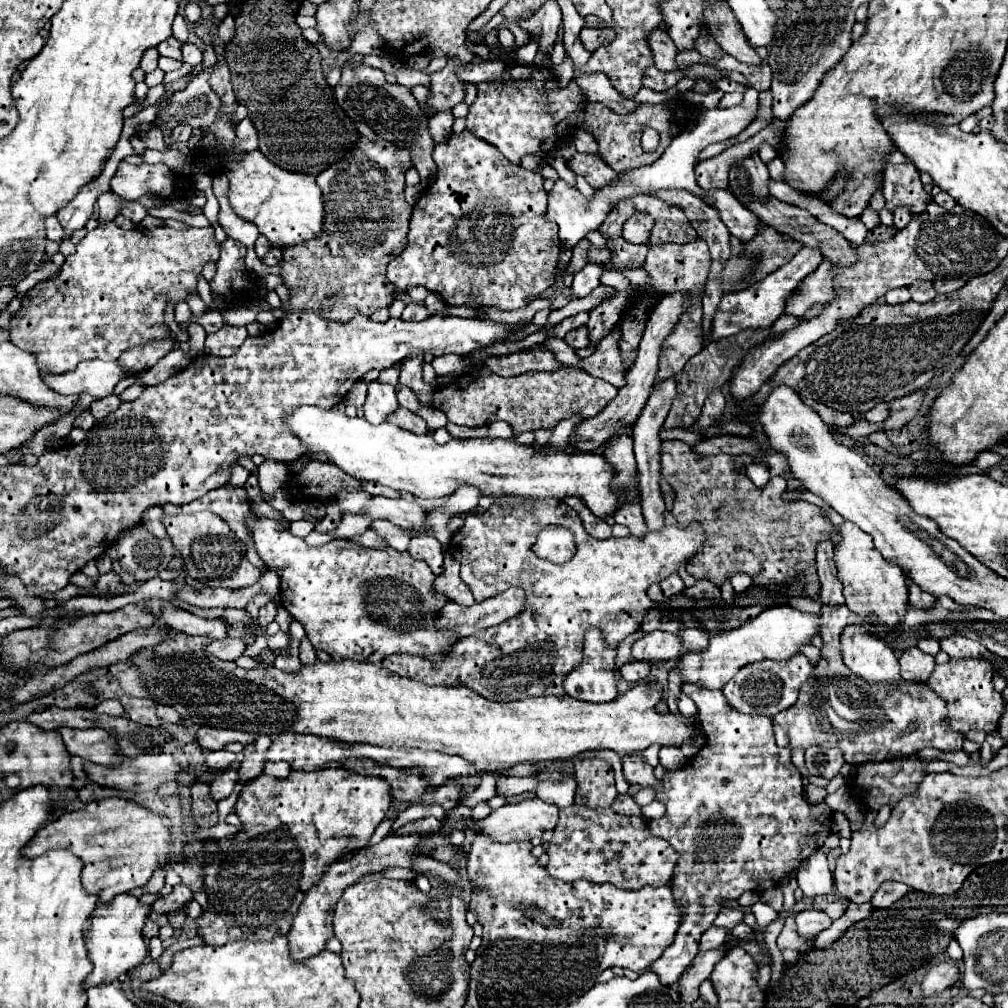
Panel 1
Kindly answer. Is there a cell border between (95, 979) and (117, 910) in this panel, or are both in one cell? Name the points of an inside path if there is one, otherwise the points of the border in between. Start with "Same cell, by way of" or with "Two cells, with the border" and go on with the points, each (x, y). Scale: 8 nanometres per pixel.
Same cell, by way of (101, 939), (117, 921)

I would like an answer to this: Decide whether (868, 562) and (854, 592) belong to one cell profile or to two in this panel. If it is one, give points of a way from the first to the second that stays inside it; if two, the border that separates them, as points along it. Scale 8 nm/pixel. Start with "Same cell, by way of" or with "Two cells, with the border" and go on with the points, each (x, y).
Same cell, by way of (857, 577)

